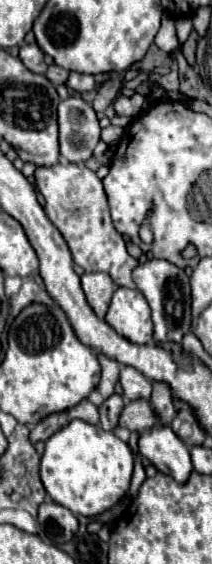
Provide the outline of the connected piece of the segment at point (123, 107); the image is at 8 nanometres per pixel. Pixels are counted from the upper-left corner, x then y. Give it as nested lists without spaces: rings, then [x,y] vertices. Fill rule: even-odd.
[[[135,93],[133,97],[125,97],[121,95],[115,103],[113,103],[113,109],[115,109],[115,115],[117,117],[135,117],[141,113],[141,107],[145,103],[145,97],[141,93]]]

